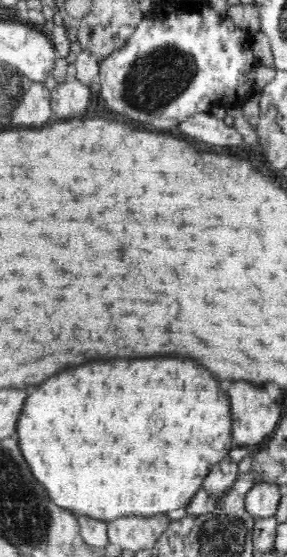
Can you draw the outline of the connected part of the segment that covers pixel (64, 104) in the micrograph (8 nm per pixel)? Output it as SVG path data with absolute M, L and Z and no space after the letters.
M70 80L68 84L60 84L51 90L51 105L53 114L58 118L78 116L88 106L88 94L92 98L92 90L82 81Z

